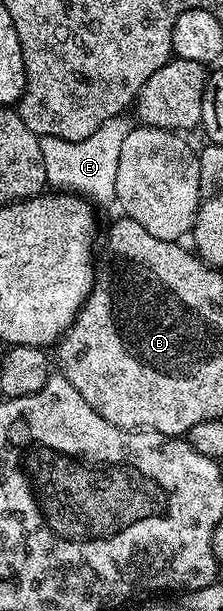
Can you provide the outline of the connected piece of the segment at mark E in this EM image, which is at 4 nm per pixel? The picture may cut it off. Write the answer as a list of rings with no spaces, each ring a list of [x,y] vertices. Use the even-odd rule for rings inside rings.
[[[117,115],[101,124],[89,137],[75,142],[62,137],[40,137],[40,151],[43,155],[44,171],[52,189],[82,194],[98,207],[118,205],[115,192],[116,173],[119,170],[120,149],[132,130],[128,117]]]

